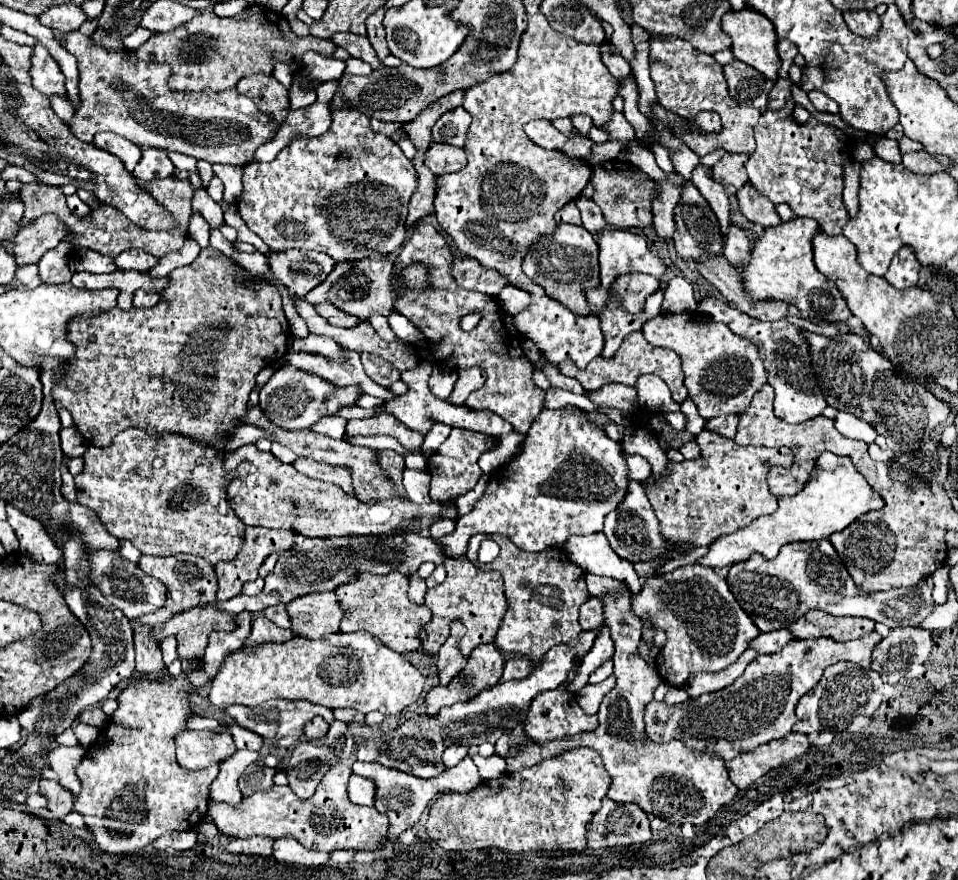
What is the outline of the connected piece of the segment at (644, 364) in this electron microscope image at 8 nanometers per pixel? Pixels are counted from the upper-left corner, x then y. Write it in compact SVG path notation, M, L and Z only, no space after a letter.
M631 333L623 339L621 347L617 349L615 357L611 359L603 359L603 357L595 357L587 369L575 369L575 365L571 365L571 361L563 361L563 365L559 365L559 371L563 375L569 375L569 377L575 377L585 391L593 391L593 389L599 389L601 385L605 383L611 383L611 381L617 381L617 383L627 383L627 385L635 385L637 377L643 375L643 373L653 373L653 375L659 375L671 389L671 395L677 403L683 403L687 399L687 389L683 385L683 369L681 369L681 361L679 357L671 351L671 349L663 349L663 347L653 347L651 343L645 341L643 333Z

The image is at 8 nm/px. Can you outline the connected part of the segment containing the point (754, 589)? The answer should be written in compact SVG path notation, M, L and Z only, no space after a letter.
M799 541L791 545L783 545L779 555L773 561L767 561L755 553L755 557L749 557L743 561L743 565L731 565L727 583L739 605L747 615L751 615L753 623L763 631L747 651L735 661L735 665L729 665L723 671L717 673L701 673L695 675L689 681L689 695L699 697L705 693L719 691L723 687L729 687L737 677L743 675L745 667L761 653L773 653L781 651L793 637L787 629L787 623L797 621L803 617L809 609L823 609L831 615L851 615L851 617L867 617L877 623L883 623L887 627L901 627L901 625L919 625L927 615L933 613L935 601L931 597L933 583L931 577L919 581L919 585L911 589L891 589L885 593L863 593L855 587L853 579L849 577L845 565L841 563L837 551L833 545L823 541Z

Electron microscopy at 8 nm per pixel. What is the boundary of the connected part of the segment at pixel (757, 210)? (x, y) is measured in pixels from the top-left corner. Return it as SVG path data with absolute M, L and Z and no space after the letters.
M745 185L737 191L737 199L739 199L739 209L741 213L751 221L761 225L763 229L767 227L775 227L781 225L781 217L775 211L775 205L763 197L753 185Z

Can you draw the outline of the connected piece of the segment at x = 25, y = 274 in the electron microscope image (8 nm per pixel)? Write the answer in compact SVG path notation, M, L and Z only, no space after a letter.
M19 265L17 267L17 279L21 281L21 285L25 287L39 287L41 279L37 275L37 265Z

